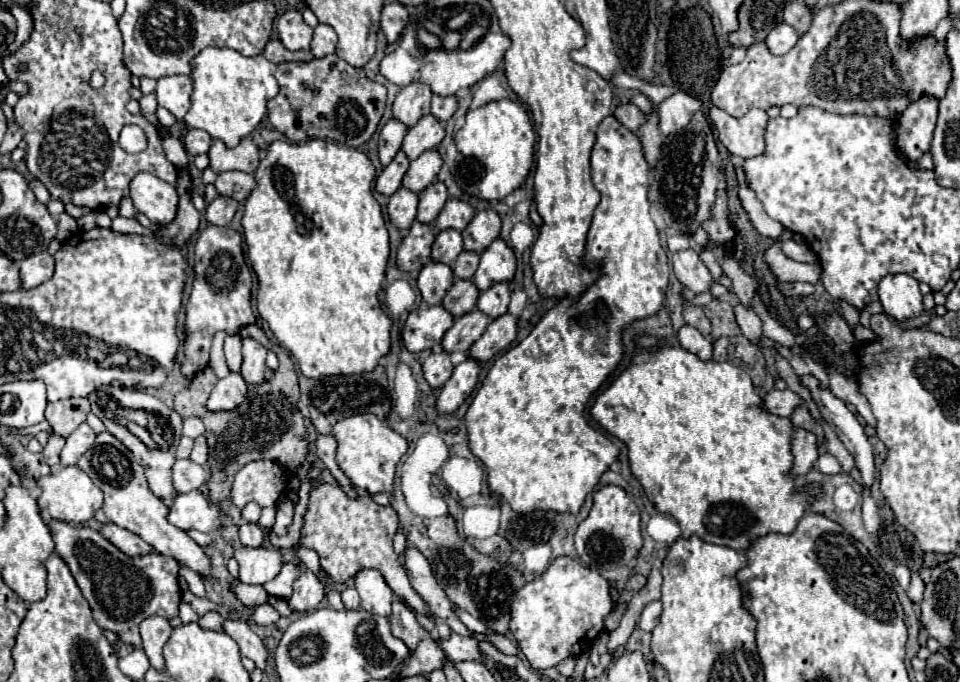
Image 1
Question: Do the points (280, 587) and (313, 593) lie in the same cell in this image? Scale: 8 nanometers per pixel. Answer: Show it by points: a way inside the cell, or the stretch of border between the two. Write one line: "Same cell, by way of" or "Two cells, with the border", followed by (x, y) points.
Two cells, with the border (288, 600), (291, 598), (291, 595), (293, 594), (293, 583), (295, 582), (295, 579), (298, 579), (298, 576), (300, 575), (298, 565)

